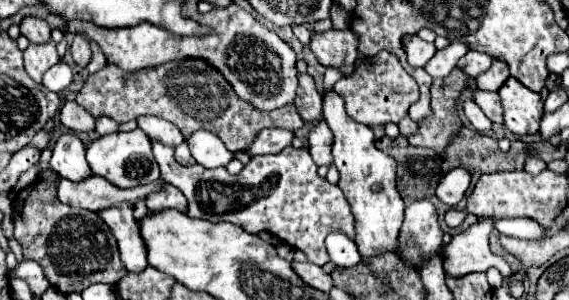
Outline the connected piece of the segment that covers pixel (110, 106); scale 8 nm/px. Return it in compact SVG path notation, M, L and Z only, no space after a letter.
M205 59L171 61L137 73L119 71L119 67L107 63L103 69L87 77L75 101L93 117L107 115L117 123L125 123L141 115L155 115L177 125L183 137L191 137L193 131L199 129L207 129L215 133L231 153L247 149L255 135L265 127L291 131L303 127L303 121L293 103L275 111L255 111L251 103L243 103L243 99L235 95L235 89L227 83L227 79L223 79L223 75L215 71L215 67L211 67L211 63L207 63Z

